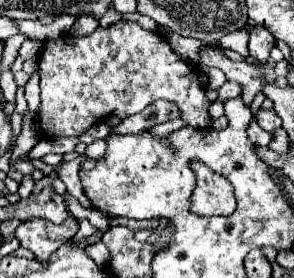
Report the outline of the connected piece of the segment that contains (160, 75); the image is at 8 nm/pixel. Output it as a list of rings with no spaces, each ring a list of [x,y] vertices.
[[[119,21],[107,29],[99,27],[95,33],[87,37],[73,37],[63,35],[59,39],[47,41],[45,49],[39,57],[39,75],[41,75],[41,107],[39,107],[39,125],[47,139],[55,137],[79,137],[91,125],[103,121],[105,117],[129,117],[149,103],[163,99],[177,105],[181,119],[189,127],[211,127],[213,119],[209,115],[211,101],[205,97],[205,87],[201,83],[201,73],[191,63],[183,61],[169,45],[169,41],[155,33],[143,29],[139,23],[133,21]]]

